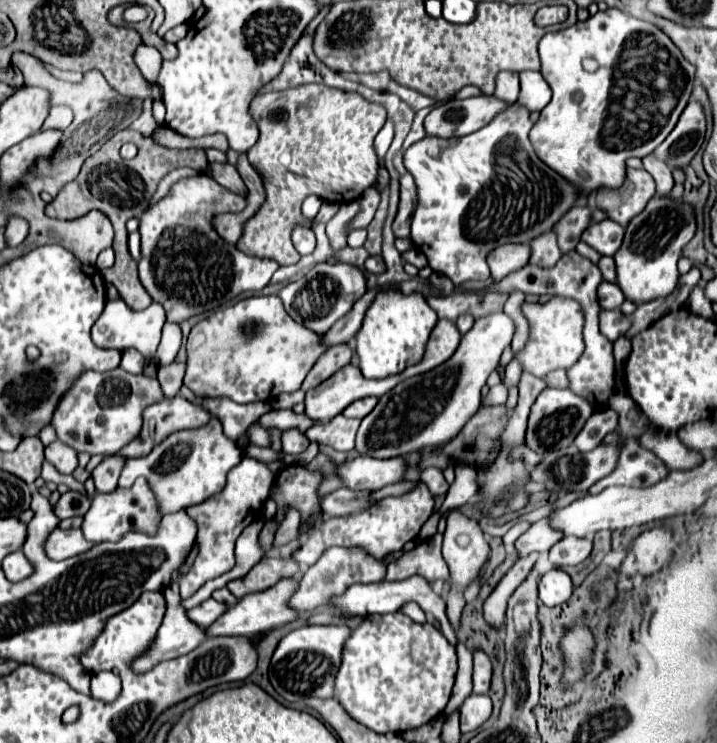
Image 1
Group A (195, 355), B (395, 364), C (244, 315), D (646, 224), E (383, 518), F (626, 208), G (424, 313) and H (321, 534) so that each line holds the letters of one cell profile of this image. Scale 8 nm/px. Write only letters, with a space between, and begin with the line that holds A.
A C
B G
D
E H
F

